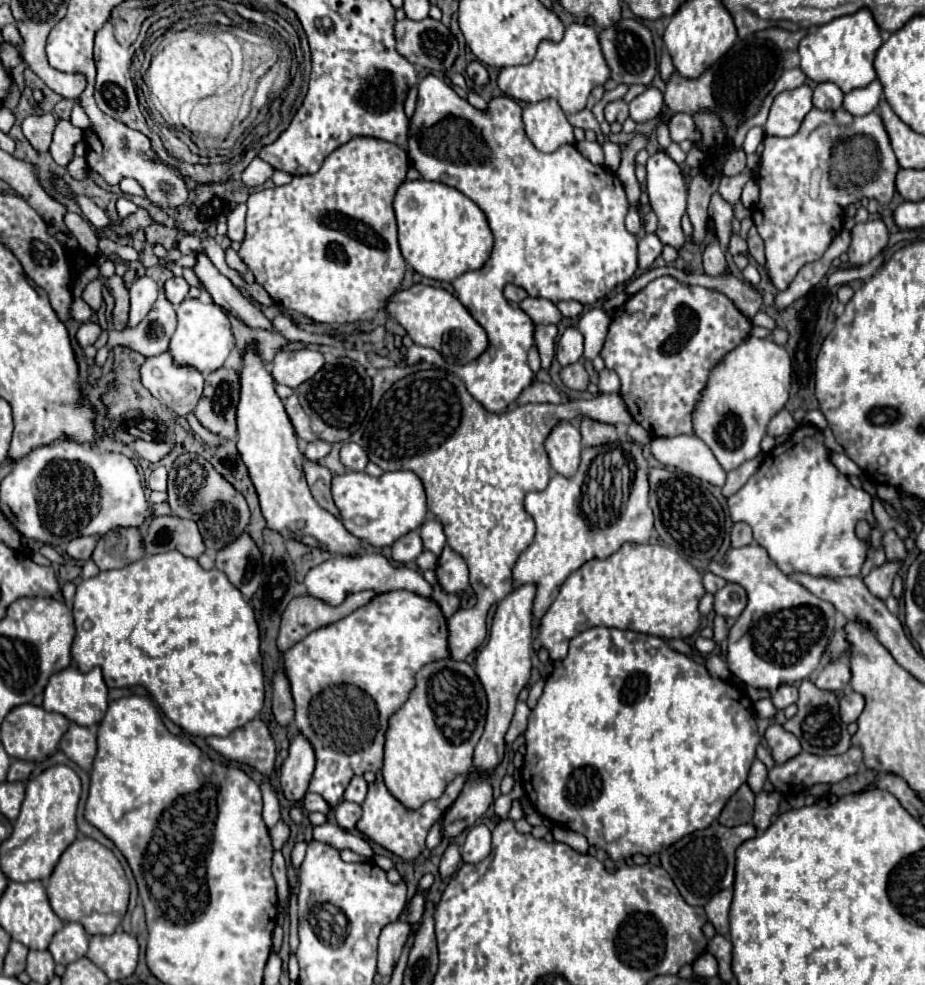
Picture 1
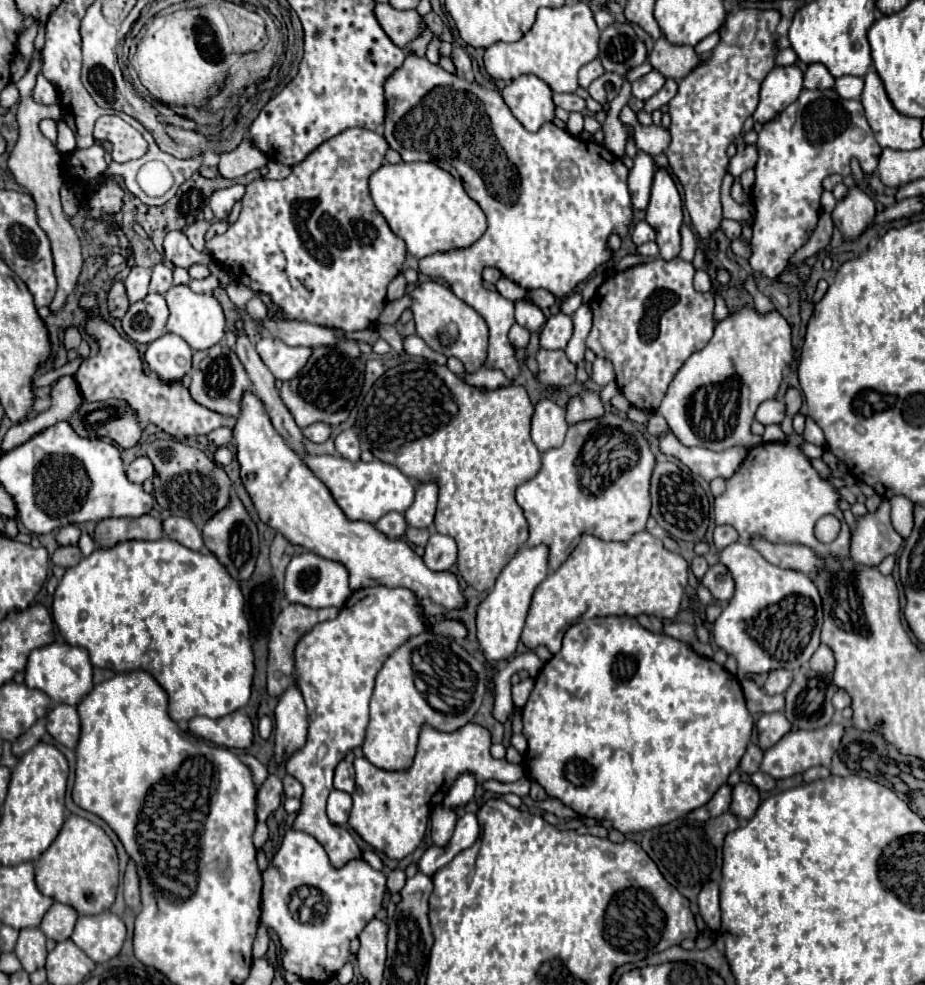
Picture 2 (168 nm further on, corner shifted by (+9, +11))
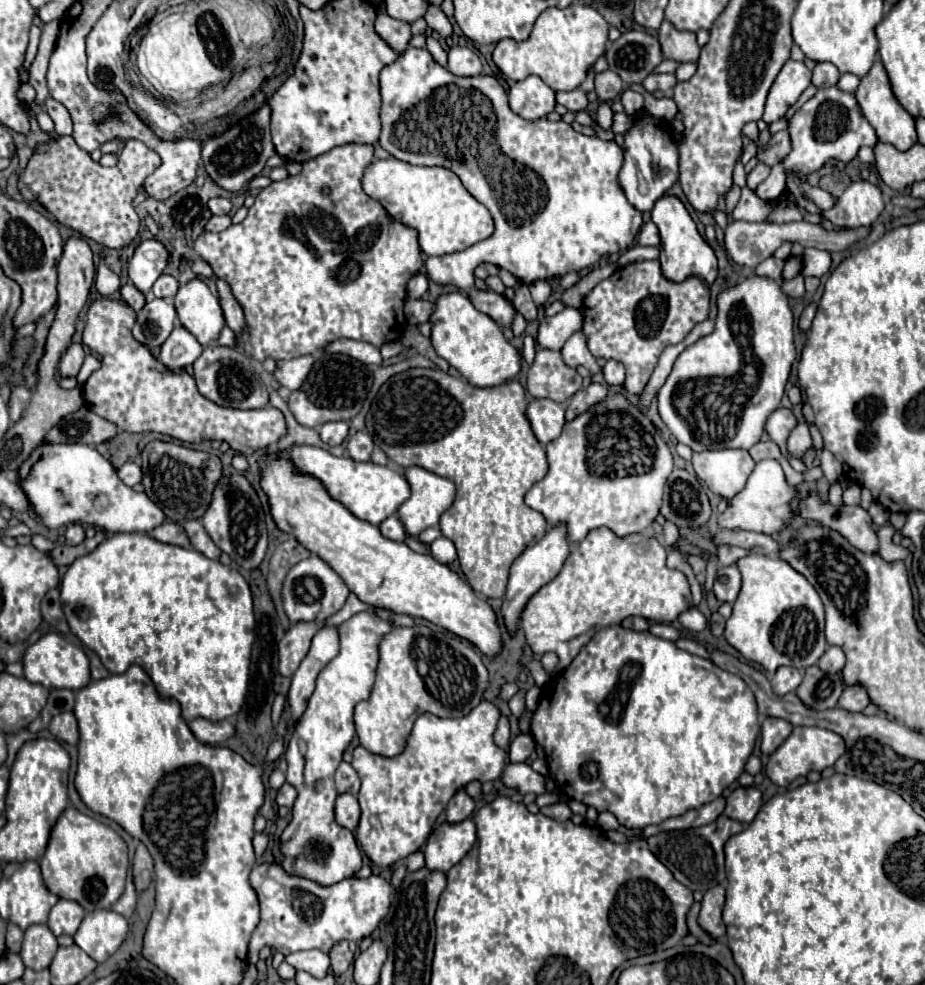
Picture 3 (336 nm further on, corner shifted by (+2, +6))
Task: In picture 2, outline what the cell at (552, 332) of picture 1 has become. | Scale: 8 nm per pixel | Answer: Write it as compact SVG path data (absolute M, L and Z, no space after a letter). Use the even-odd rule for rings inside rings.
M519 299L515 301L515 321L527 327L529 331L537 331L545 323L545 317L537 305L533 305L531 301Z

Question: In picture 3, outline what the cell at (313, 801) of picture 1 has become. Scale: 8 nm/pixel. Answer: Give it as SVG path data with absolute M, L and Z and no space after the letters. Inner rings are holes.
M286 782L286 784L278 790L276 802L278 802L278 806L292 806L292 804L296 802L296 788Z

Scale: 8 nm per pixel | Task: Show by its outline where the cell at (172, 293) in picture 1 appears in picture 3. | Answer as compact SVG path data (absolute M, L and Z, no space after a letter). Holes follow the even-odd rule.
M162 274L152 286L152 294L156 298L172 298L176 296L176 292L178 292L178 280L170 274Z

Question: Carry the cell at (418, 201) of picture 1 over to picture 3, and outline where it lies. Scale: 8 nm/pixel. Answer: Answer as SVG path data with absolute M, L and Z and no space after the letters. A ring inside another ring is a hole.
M396 158L374 160L362 178L364 192L378 200L384 210L400 224L418 230L420 250L426 256L442 256L460 252L494 232L494 220L484 204L480 204L448 168L412 166Z

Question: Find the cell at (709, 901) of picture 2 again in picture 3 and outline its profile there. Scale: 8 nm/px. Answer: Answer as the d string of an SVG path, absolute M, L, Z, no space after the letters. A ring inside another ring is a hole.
M714 886L704 894L702 900L702 910L698 916L698 924L712 934L714 938L722 938L726 934L726 926L722 920L722 910L724 910L724 888Z

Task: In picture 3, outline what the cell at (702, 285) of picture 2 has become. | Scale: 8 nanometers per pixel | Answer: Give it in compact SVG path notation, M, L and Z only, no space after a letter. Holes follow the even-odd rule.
M664 194L652 208L652 222L658 226L660 230L660 264L662 264L662 272L666 278L674 280L674 282L682 282L688 276L696 274L702 280L706 280L708 284L712 284L718 276L718 262L714 256L714 250L706 244L706 240L698 234L694 220L690 218L686 206L680 202L680 198L672 196L672 194Z

